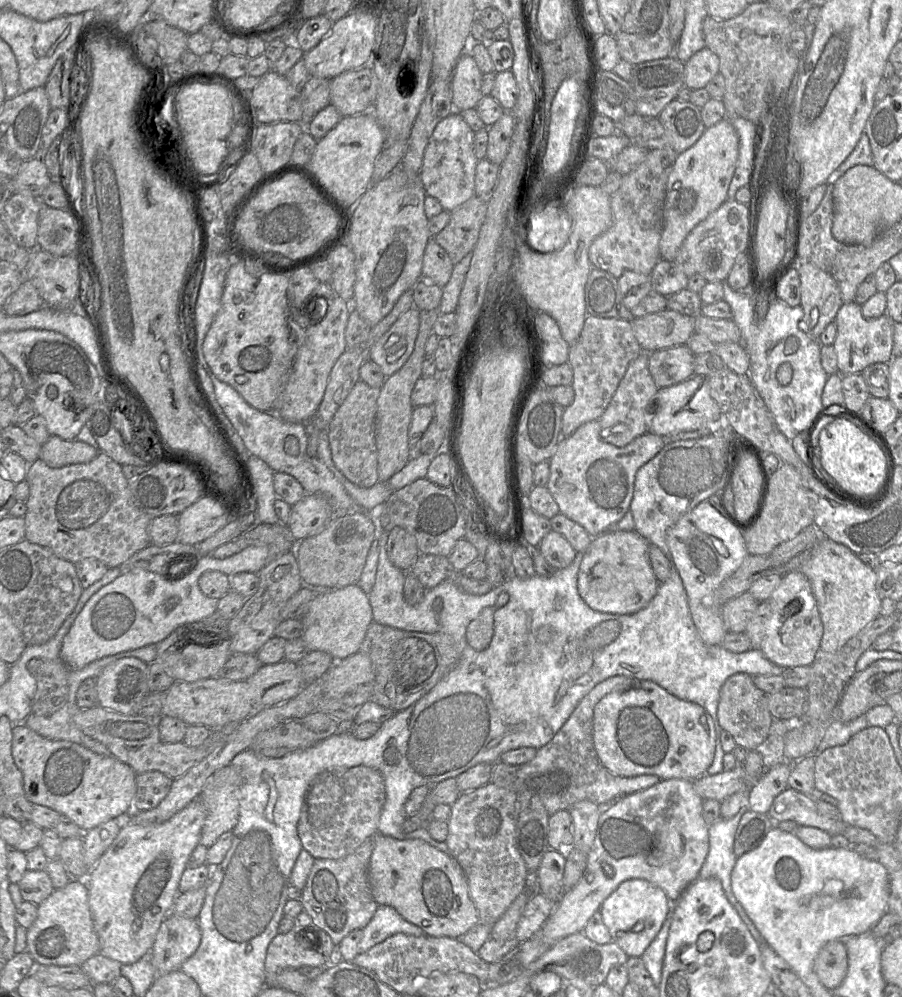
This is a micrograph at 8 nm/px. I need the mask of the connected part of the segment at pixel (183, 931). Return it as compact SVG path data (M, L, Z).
M170 913L161 923L149 960L158 976L180 970L201 942L201 930L197 919Z

